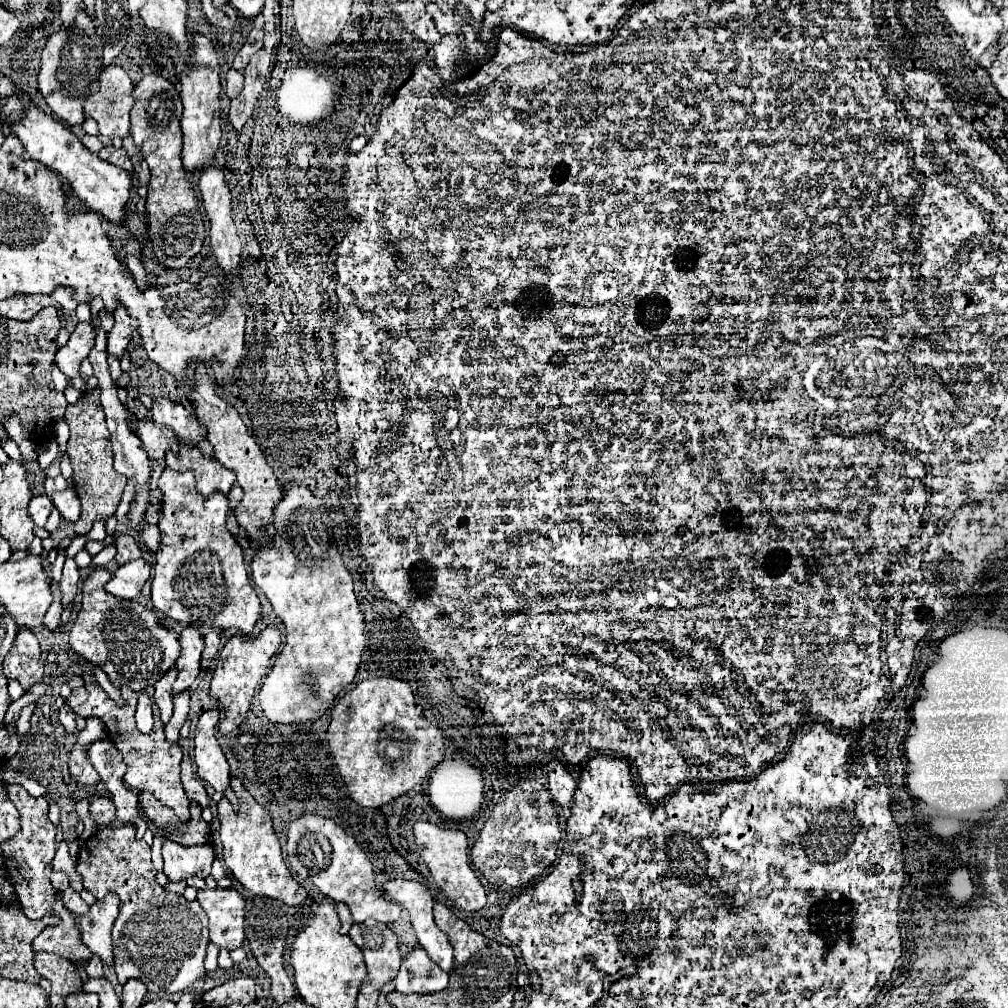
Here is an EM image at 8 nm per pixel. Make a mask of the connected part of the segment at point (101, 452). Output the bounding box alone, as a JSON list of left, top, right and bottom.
[65,390,127,536]

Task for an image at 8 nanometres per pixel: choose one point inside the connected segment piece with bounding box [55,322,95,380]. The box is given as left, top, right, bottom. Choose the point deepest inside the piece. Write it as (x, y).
(68, 358)

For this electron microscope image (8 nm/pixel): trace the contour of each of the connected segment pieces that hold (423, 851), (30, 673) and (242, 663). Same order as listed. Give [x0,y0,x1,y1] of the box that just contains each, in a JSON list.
[[413,822,487,912],[3,628,43,692],[211,626,281,730]]

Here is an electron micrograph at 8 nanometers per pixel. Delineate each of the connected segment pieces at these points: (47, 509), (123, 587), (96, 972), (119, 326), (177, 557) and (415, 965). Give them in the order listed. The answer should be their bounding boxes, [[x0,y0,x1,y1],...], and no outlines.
[[29,494,53,526],[105,558,151,600],[85,956,103,976],[107,304,131,358],[151,468,261,632],[395,948,449,994]]

